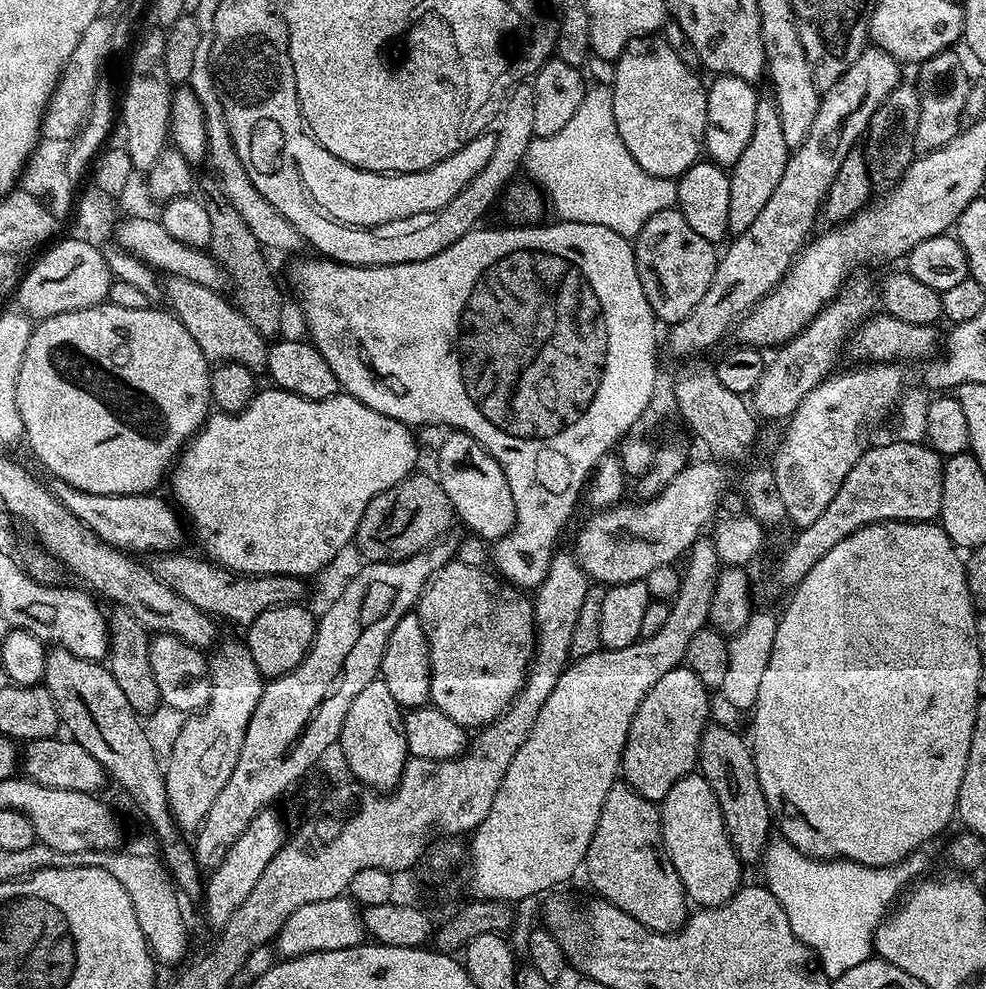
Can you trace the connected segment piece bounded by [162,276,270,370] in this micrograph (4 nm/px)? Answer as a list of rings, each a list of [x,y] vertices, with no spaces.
[[[168,276],[163,281],[164,298],[172,315],[176,316],[190,330],[190,338],[198,342],[198,350],[210,362],[233,360],[253,370],[264,370],[268,366],[269,341],[240,313],[231,299],[228,300],[215,288],[198,286],[190,278]]]

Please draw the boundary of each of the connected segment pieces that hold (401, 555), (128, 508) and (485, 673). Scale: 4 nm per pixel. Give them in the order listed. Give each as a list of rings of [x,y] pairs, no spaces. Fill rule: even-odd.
[[[413,474],[398,482],[398,486],[382,490],[382,494],[366,506],[354,541],[354,548],[365,556],[365,561],[387,564],[389,560],[410,558],[431,548],[443,537],[440,535],[454,524],[450,498],[446,498],[446,490],[442,490],[439,479],[432,474],[420,475]]]
[[[57,479],[51,481],[50,487],[58,502],[62,502],[62,506],[66,506],[74,518],[83,522],[98,539],[106,541],[111,548],[127,550],[132,554],[175,553],[184,540],[185,525],[181,513],[167,499],[164,501],[162,497],[156,496],[160,494],[86,494],[84,490],[78,490]]]
[[[459,558],[453,559],[428,579],[420,603],[414,609],[430,650],[431,703],[465,730],[479,730],[485,724],[492,724],[508,710],[513,698],[524,688],[528,665],[536,651],[532,600],[524,597],[527,595],[521,589],[501,582],[491,571],[488,572],[472,564],[463,564]]]

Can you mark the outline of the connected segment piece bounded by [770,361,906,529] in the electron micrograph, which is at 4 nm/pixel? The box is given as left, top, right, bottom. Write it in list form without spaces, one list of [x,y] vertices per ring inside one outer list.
[[[879,361],[853,368],[856,369],[838,376],[830,375],[798,402],[792,415],[787,417],[788,429],[776,448],[776,457],[770,461],[788,520],[796,523],[797,529],[810,526],[830,506],[834,494],[838,494],[838,486],[842,486],[854,462],[869,447],[868,431],[872,424],[897,407],[906,388],[899,363]]]

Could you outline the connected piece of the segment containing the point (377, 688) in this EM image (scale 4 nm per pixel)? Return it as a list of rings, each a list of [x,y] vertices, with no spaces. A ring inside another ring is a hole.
[[[374,679],[366,685],[350,702],[350,710],[346,710],[346,718],[342,722],[342,730],[338,741],[338,749],[344,755],[344,764],[353,781],[365,784],[374,792],[387,794],[400,783],[402,770],[408,761],[408,747],[406,746],[406,734],[404,733],[404,712],[398,702],[394,702],[394,694],[390,694],[390,686],[382,679]]]

